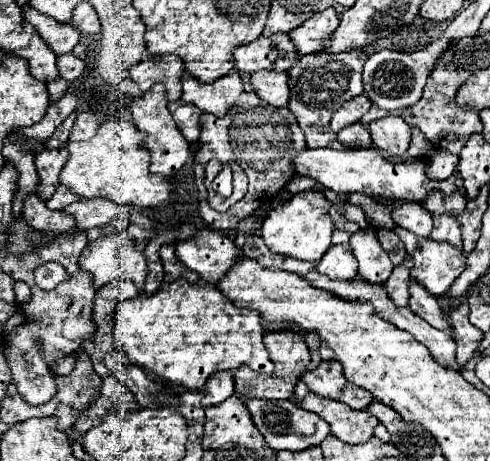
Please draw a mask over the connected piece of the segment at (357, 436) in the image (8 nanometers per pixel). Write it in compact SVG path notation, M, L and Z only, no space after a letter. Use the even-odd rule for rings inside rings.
M311 392L297 404L327 420L331 426L331 434L349 444L367 442L373 436L375 426L379 424L379 420L375 416L369 416L367 410L353 410L339 400L321 398Z

